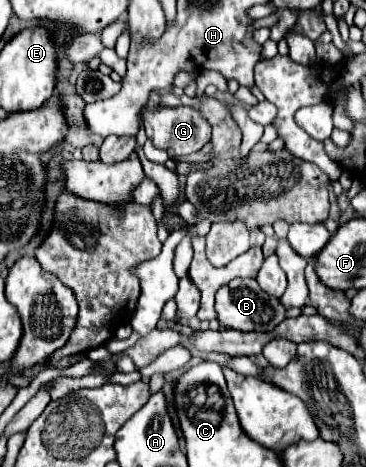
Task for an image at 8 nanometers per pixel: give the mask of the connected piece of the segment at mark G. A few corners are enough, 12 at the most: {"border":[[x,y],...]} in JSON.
{"border":[[145,106],[143,128],[169,158],[199,152],[209,122],[189,106]]}

